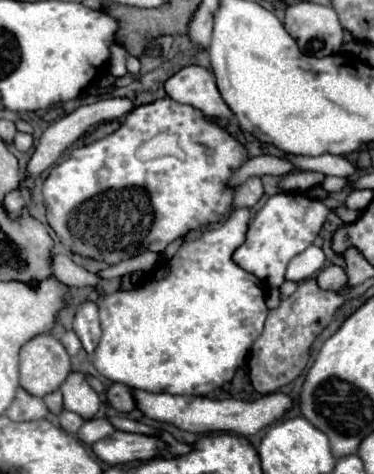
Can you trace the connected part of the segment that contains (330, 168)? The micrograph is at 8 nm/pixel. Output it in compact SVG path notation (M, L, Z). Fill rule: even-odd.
M284 155L286 161L290 161L300 171L318 171L324 175L336 175L336 177L352 177L358 167L350 163L342 155L318 155L318 157L304 157L304 155Z

